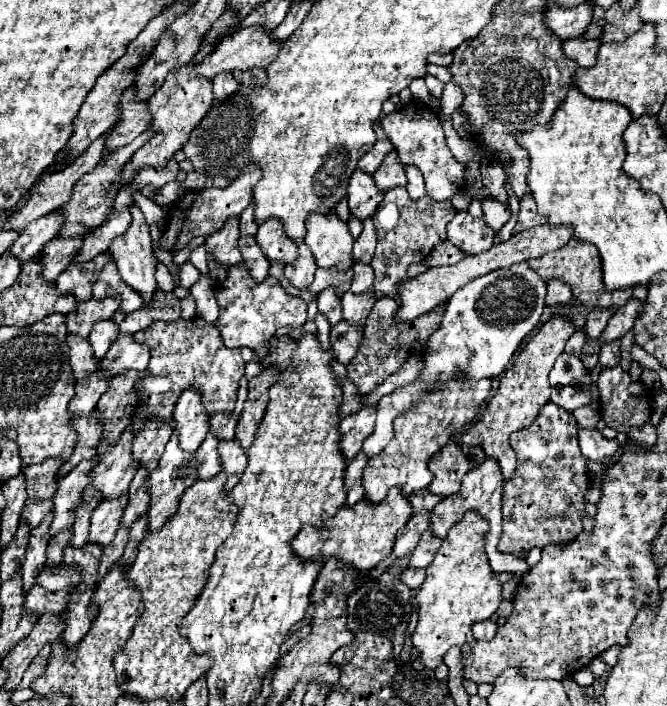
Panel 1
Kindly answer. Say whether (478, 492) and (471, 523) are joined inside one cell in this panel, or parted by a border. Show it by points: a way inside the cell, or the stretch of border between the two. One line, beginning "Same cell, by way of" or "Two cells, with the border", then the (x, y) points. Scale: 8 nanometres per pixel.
Two cells, with the border (442, 539), (448, 535), (450, 528), (456, 522), (459, 522), (466, 512), (477, 512), (489, 524), (488, 531), (484, 536), (484, 546), (488, 559)

